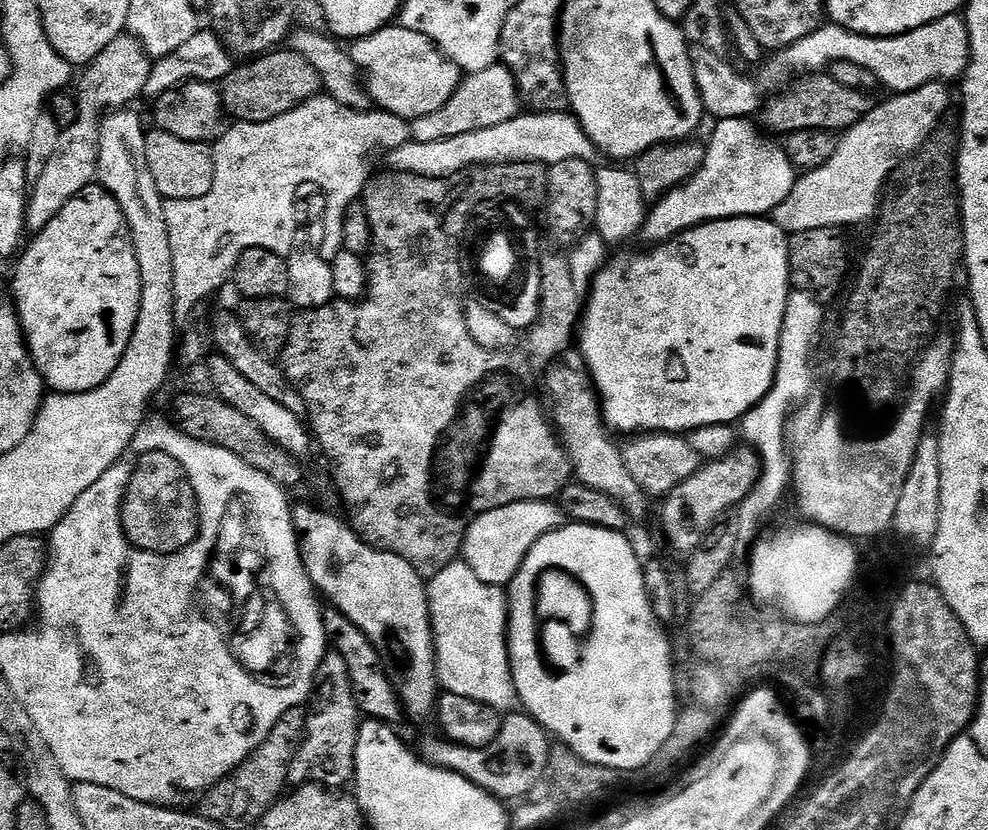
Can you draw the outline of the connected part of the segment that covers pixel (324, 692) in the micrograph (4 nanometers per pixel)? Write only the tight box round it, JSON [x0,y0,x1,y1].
[289,651,362,790]

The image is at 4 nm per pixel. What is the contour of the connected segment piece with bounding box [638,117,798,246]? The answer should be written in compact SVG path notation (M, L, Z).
M747 117L717 121L707 141L703 165L687 184L676 187L658 200L647 213L640 228L639 241L655 246L680 236L686 229L708 224L710 221L730 220L734 217L769 215L789 197L796 185L798 173L785 149L763 131L756 132Z

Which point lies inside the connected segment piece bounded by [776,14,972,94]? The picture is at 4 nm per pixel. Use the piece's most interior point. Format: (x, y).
(939, 52)

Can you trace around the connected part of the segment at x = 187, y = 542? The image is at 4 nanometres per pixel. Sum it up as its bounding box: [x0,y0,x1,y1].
[122,453,202,556]

